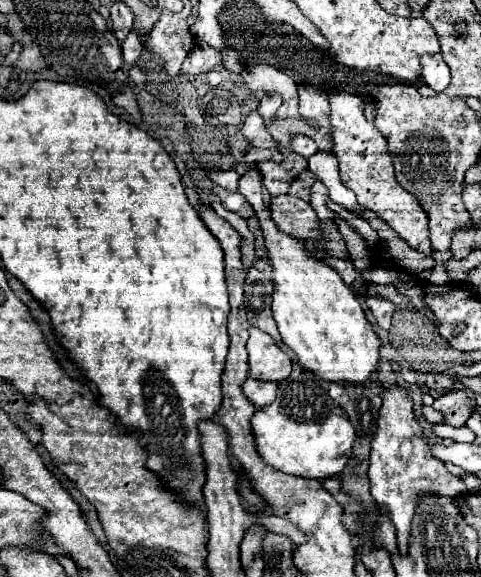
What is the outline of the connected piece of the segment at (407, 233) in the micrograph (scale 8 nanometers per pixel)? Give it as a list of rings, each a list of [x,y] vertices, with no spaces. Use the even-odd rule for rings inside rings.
[[[331,94],[329,96],[333,110],[333,154],[339,160],[341,182],[355,190],[359,206],[375,212],[385,224],[389,224],[411,248],[417,252],[433,254],[427,226],[427,212],[415,202],[413,194],[403,190],[395,180],[393,160],[387,148],[387,140],[375,128],[373,122],[367,122],[363,116],[363,100],[353,94]]]

